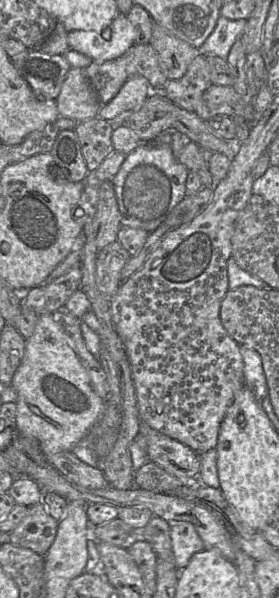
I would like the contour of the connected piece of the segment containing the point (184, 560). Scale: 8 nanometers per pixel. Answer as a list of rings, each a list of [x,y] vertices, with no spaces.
[[[186,521],[170,525],[170,538],[174,555],[174,564],[182,570],[187,567],[191,557],[204,550],[204,543],[194,526]]]

